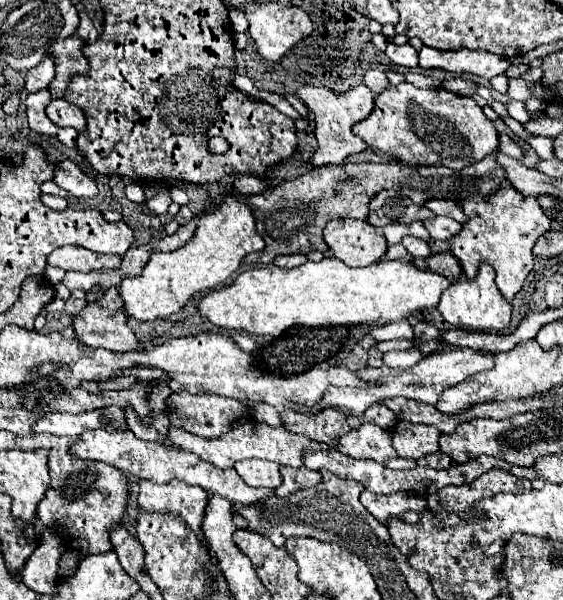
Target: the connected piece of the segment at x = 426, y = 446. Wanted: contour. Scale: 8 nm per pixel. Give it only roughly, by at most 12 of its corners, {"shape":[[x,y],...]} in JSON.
{"shape":[[398,422],[394,450],[418,460],[438,452],[438,428]]}

